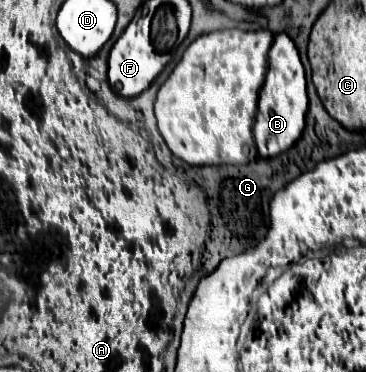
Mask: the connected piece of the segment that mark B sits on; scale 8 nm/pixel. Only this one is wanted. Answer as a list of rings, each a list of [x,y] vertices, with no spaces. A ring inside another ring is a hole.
[[[280,32],[274,36],[272,48],[268,52],[268,74],[258,98],[258,114],[254,124],[254,142],[262,158],[274,158],[288,150],[304,130],[304,116],[308,110],[306,76],[300,62],[298,50],[288,34]]]

